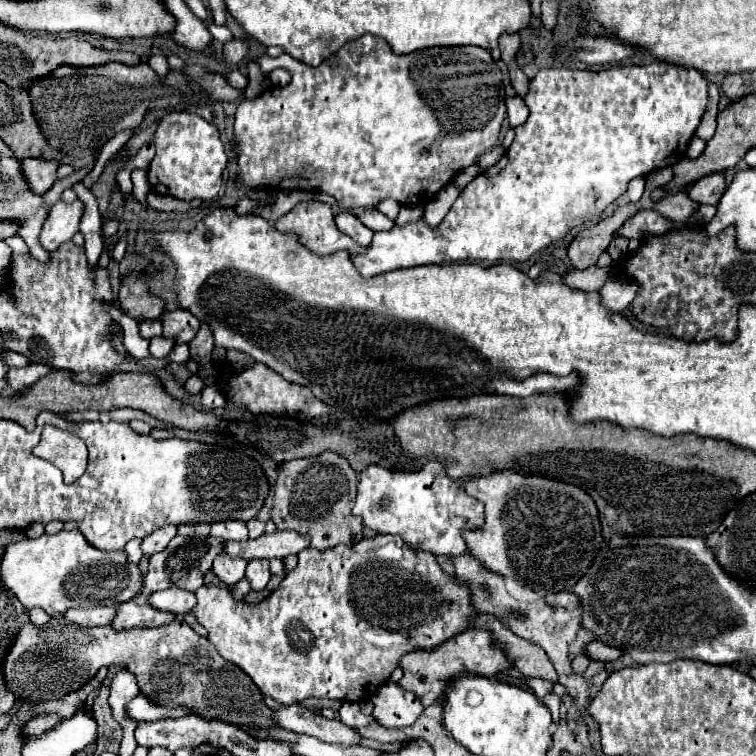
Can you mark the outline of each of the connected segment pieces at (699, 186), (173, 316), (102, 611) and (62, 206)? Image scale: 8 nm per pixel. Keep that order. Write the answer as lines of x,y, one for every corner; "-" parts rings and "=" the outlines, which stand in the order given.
722,173
704,175
688,189
690,199
702,205
718,205
724,191
726,191
726,179
=
166,311
160,319
164,321
164,337
174,343
190,343
200,329
200,321
190,311
=
112,605
112,607
96,607
96,609
70,609
68,613
64,613
64,617
68,617
78,625
98,627
98,625
110,625
116,613
118,613
118,607
=
76,199
74,203
58,201
42,227
40,243
46,247
46,251
54,251
64,241
70,241
78,233
78,223
84,213
84,203

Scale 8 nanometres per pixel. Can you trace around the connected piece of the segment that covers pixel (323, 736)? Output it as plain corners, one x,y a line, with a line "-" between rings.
298,703
280,707
272,715
272,721
280,727
290,729
290,731
318,737
320,741
326,741
326,743
358,745
358,741
360,741
360,735
352,727
344,725
340,719
326,719
318,711
306,709

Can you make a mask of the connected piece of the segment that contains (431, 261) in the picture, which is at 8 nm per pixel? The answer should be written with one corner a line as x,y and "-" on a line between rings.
650,63
650,65
640,65
640,67
616,67
616,69
604,69
604,71
572,71
572,69
542,69
538,75
530,81
528,93
524,97
526,105
530,107
530,117
524,125
516,127
516,137
512,147
504,153
504,157
492,167
482,171
474,181
466,185
462,195
454,201
452,209
446,213
446,217
436,225
430,227
424,219
406,223
402,227
392,227
390,231
374,231
374,237
368,247
364,247
360,253
352,253
352,259
356,263
356,269
362,275
380,275
386,271
394,269
404,269
404,267
418,267
418,265
436,265
436,263
456,263
456,261
526,261
532,257
536,251
544,249
546,245
562,239
572,227
600,215
610,203
614,203
620,195
626,193
628,181
640,175
646,175
656,169
672,167
680,157
686,155
686,145
694,137
694,131
704,115
706,109
706,91
708,91
708,81
704,75
696,69
680,67
680,65
668,65
668,63

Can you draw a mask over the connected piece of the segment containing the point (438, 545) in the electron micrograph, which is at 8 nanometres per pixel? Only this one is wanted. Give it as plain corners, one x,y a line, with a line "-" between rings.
438,461
422,465
420,473
390,471
380,465
370,465
360,473
356,505
352,513
364,519
364,525
376,533
398,535
412,551
430,551
434,555
458,557
466,555
468,547
462,531
480,529
484,525
484,505
466,493
464,479
450,479

